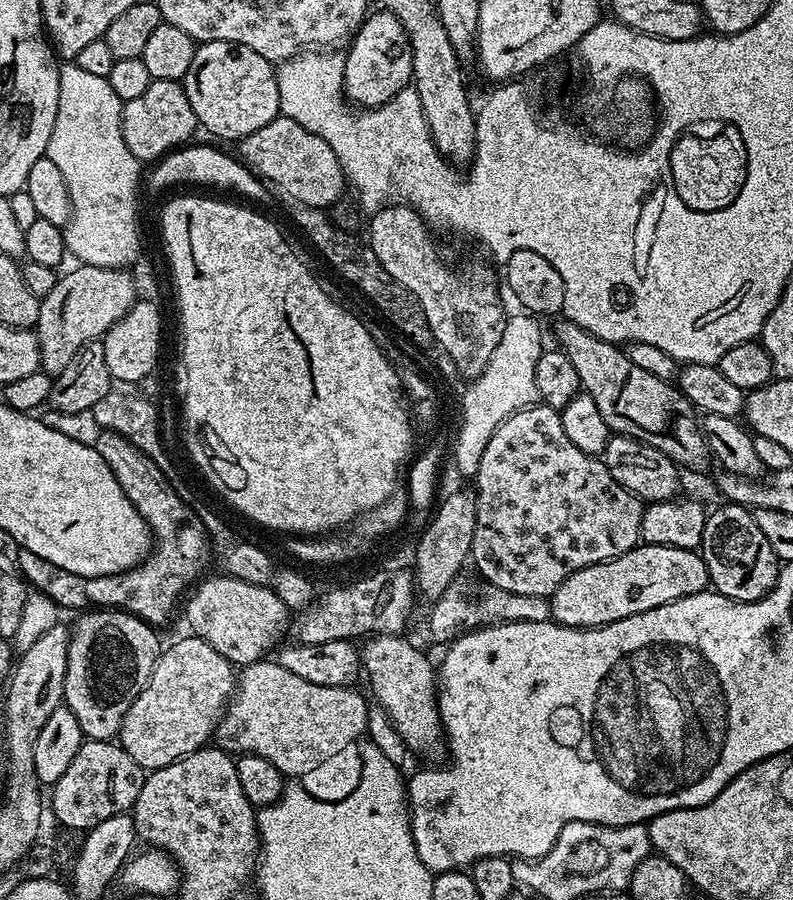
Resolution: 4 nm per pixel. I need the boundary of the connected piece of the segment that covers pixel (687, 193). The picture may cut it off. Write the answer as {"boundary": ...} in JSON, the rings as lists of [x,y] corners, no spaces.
{"boundary":[[[699,116],[689,118],[687,123],[678,129],[675,138],[665,142],[666,150],[662,184],[666,194],[677,201],[681,207],[691,210],[693,215],[715,214],[726,209],[731,204],[736,204],[739,196],[744,196],[747,180],[752,173],[752,156],[750,147],[744,140],[742,125],[729,120],[728,116]]]}

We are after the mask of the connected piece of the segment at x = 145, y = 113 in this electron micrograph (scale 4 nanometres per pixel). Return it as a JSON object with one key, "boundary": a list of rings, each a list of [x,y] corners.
{"boundary":[[[153,80],[139,98],[123,101],[123,105],[122,138],[138,161],[159,161],[173,150],[187,145],[193,139],[191,136],[198,132],[190,98],[186,98],[186,90],[179,80]]]}

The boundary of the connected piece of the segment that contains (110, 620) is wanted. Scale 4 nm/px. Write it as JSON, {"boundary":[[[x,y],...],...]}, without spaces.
{"boundary":[[[90,610],[94,612],[85,611],[83,614],[85,616],[80,616],[76,620],[76,629],[73,627],[71,629],[70,635],[68,637],[68,665],[66,666],[66,682],[64,683],[64,704],[69,708],[69,710],[74,714],[74,718],[78,718],[78,726],[82,726],[82,730],[84,731],[85,737],[89,740],[112,740],[113,738],[119,737],[120,727],[122,726],[122,722],[124,721],[124,715],[126,714],[126,710],[130,710],[130,706],[134,702],[134,698],[138,698],[138,694],[142,694],[142,690],[148,685],[148,680],[152,676],[152,671],[154,670],[154,666],[156,665],[156,657],[160,655],[162,651],[162,643],[160,644],[160,640],[156,637],[158,634],[157,629],[151,624],[148,624],[144,620],[140,620],[138,616],[134,616],[129,612],[123,610]]]}

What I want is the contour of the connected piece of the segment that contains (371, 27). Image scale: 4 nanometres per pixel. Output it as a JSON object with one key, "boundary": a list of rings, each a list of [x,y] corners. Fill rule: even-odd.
{"boundary":[[[376,10],[364,17],[347,48],[343,53],[344,95],[353,105],[364,110],[377,108],[412,84],[412,47],[393,12]]]}

